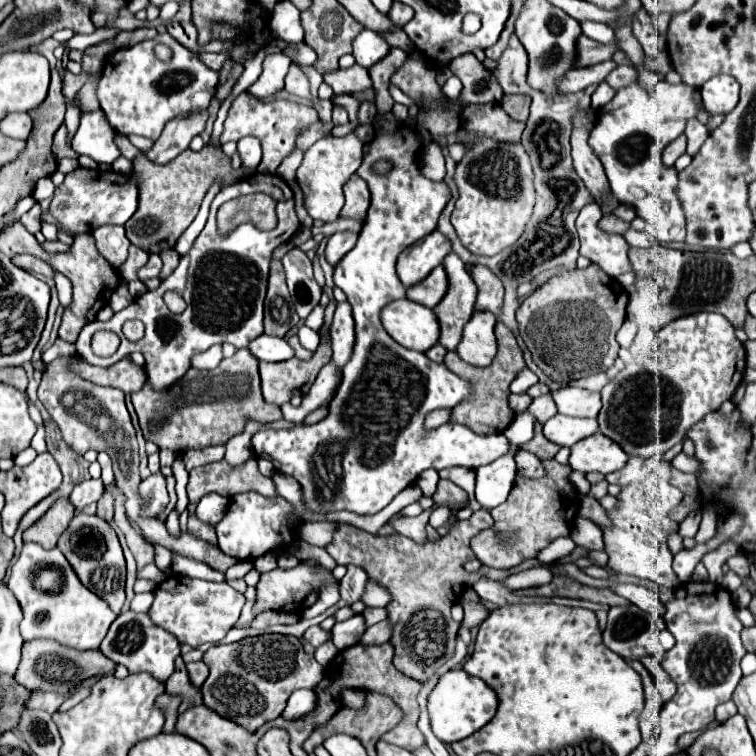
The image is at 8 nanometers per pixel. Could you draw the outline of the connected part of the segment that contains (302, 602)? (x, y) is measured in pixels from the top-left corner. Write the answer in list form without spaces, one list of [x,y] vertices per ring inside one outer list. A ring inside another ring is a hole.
[[[298,564],[294,568],[276,568],[272,572],[262,574],[260,582],[256,584],[256,602],[254,602],[254,614],[276,610],[276,612],[302,612],[304,608],[310,608],[318,600],[318,592],[326,580],[334,580],[332,574],[326,568],[312,570],[306,564]]]

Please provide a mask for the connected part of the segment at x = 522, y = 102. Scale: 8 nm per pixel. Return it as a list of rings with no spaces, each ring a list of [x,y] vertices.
[[[504,94],[504,98],[500,100],[500,106],[504,108],[504,112],[520,122],[526,122],[528,118],[528,106],[530,106],[530,98],[522,96],[522,94]]]

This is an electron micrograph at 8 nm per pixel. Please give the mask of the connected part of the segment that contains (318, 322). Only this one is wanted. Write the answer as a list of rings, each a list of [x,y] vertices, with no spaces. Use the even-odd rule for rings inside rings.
[[[316,306],[316,308],[308,314],[308,318],[306,318],[306,326],[312,328],[312,330],[318,330],[318,328],[322,326],[322,318],[324,318],[324,308],[322,308],[322,306]]]

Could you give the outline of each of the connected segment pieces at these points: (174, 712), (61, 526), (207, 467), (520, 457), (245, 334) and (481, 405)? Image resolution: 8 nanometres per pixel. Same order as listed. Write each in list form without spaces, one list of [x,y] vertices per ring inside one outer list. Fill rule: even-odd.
[[[167,693],[156,699],[156,704],[163,704],[165,714],[164,733],[171,733],[178,718],[178,707],[182,701],[180,696],[173,696]]]
[[[58,500],[46,516],[40,518],[32,528],[24,532],[24,542],[36,542],[42,548],[54,548],[60,534],[68,528],[74,516],[74,506],[68,500]]]
[[[256,458],[248,460],[248,464],[242,464],[240,468],[232,468],[226,460],[198,466],[190,470],[190,480],[186,486],[190,504],[200,502],[200,498],[210,492],[228,498],[228,494],[234,496],[248,490],[256,490],[264,496],[276,496],[274,482],[258,472]]]
[[[520,450],[516,454],[516,474],[520,478],[542,478],[544,466],[532,452]]]
[[[256,172],[232,186],[222,188],[210,204],[210,218],[202,234],[196,238],[192,250],[180,258],[180,266],[166,280],[162,280],[160,288],[134,298],[128,308],[116,312],[108,322],[94,320],[86,324],[76,340],[78,354],[88,364],[106,368],[132,352],[140,352],[146,360],[144,362],[146,382],[152,386],[152,390],[166,392],[176,380],[180,380],[188,372],[192,356],[208,350],[212,344],[228,342],[236,348],[246,348],[254,338],[262,334],[262,312],[264,312],[266,280],[268,280],[272,250],[280,246],[280,242],[290,240],[298,232],[298,228],[300,222],[294,212],[292,190],[288,188],[286,180],[280,178],[278,174]],[[254,192],[262,192],[274,198],[278,210],[278,226],[274,230],[262,232],[252,224],[240,224],[230,234],[220,236],[214,230],[214,210],[218,210],[226,200]],[[168,290],[178,292],[186,300],[188,308],[182,314],[172,314],[164,304],[162,296]],[[132,318],[142,320],[146,326],[146,334],[138,342],[130,342],[122,334],[124,320],[132,320]],[[98,330],[110,330],[120,336],[120,348],[110,358],[98,358],[90,348],[90,340]]]
[[[502,322],[496,324],[496,342],[498,342],[498,352],[496,352],[496,360],[492,360],[490,366],[486,368],[474,368],[464,364],[456,352],[448,352],[444,362],[446,366],[458,374],[464,376],[470,384],[472,384],[472,396],[468,400],[464,400],[464,404],[458,404],[452,412],[452,422],[460,422],[464,426],[470,426],[474,432],[478,434],[500,434],[504,432],[504,428],[512,422],[514,412],[508,406],[508,398],[510,395],[510,382],[514,380],[514,376],[518,374],[520,368],[524,368],[524,358],[522,358],[522,350],[518,348],[512,332],[508,328],[504,328]]]

